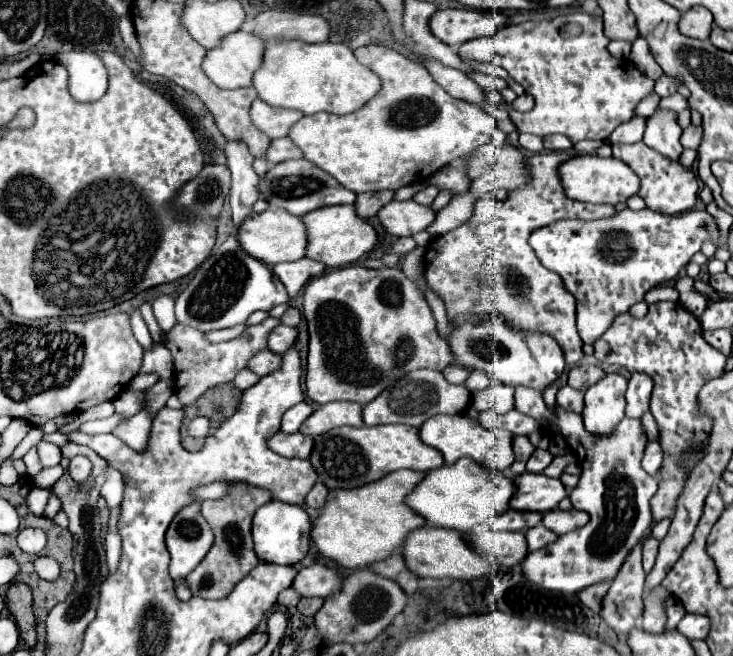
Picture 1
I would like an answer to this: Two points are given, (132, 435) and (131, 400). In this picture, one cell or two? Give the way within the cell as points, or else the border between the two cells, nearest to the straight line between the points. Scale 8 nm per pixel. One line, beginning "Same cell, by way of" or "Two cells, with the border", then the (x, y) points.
Two cells, with the border (125, 418), (135, 416), (136, 414), (138, 414), (138, 412), (140, 412), (140, 410), (145, 409)

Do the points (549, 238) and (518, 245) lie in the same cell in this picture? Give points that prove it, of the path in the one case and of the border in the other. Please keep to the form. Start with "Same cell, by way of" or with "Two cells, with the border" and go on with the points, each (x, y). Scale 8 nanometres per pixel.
Two cells, with the border (546, 267), (543, 267), (534, 249), (530, 246), (528, 242), (529, 237), (538, 228), (548, 227), (557, 221), (569, 219)

